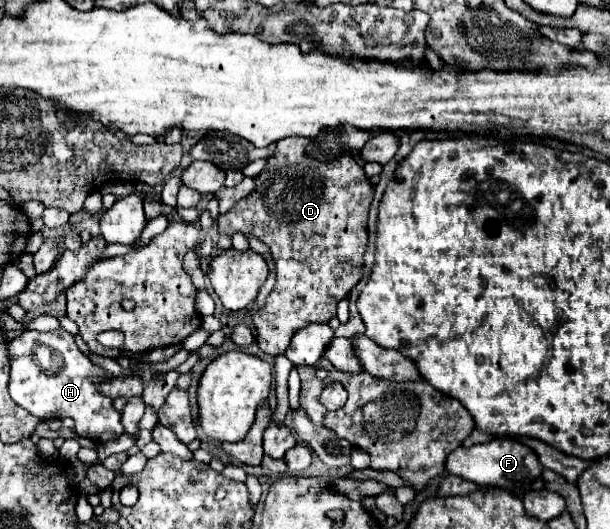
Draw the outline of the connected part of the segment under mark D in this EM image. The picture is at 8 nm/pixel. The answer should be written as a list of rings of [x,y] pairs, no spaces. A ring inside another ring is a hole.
[[[284,138],[266,168],[256,176],[256,190],[236,202],[226,214],[218,216],[220,232],[232,234],[240,230],[244,234],[258,236],[272,252],[276,264],[276,286],[266,298],[266,304],[252,306],[252,322],[258,332],[258,348],[270,356],[284,354],[290,338],[296,330],[320,322],[326,324],[336,316],[336,304],[360,282],[364,274],[364,252],[368,246],[368,208],[372,204],[374,188],[364,168],[352,158],[352,154],[340,154],[334,162],[306,158],[302,152],[302,138]]]

